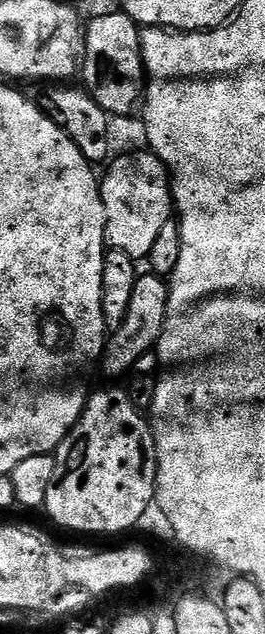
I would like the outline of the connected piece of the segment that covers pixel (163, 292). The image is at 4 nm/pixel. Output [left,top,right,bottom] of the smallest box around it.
[100,272,170,378]

